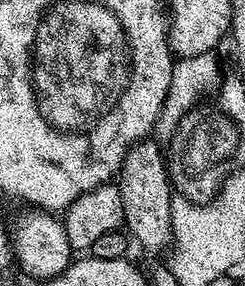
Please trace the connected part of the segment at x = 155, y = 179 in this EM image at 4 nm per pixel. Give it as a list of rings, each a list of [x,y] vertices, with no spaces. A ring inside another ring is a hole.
[[[141,140],[127,152],[123,166],[117,174],[117,184],[121,195],[123,220],[130,236],[134,240],[136,237],[149,252],[159,253],[163,248],[166,250],[173,239],[171,236],[173,187],[167,176],[164,154],[161,149],[159,153],[158,143],[151,140]]]

